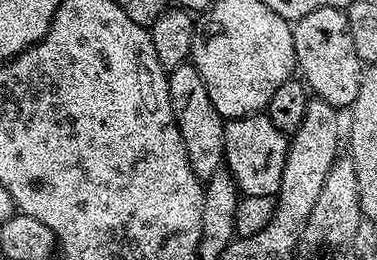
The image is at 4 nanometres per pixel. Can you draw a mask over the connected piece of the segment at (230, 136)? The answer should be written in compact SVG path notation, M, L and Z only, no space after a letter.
M267 112L251 113L231 118L224 126L224 165L236 181L241 194L275 198L282 183L282 167L286 167L289 138L274 123Z

